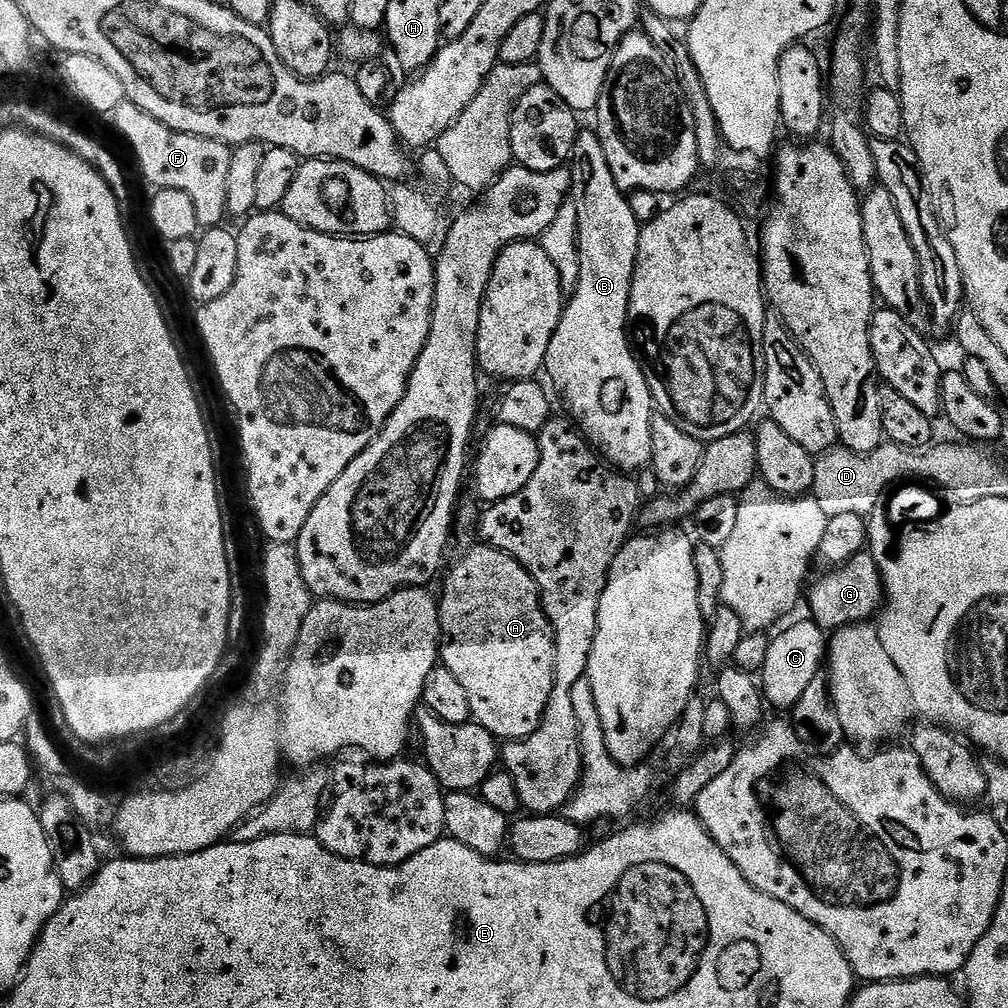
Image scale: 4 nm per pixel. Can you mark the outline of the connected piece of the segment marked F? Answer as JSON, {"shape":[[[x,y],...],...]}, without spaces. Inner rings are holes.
{"shape":[[[127,98],[110,113],[110,120],[128,139],[128,144],[140,163],[140,172],[153,184],[153,189],[182,190],[182,194],[188,195],[190,202],[194,202],[201,229],[218,228],[225,223],[228,216],[226,177],[232,157],[232,148],[229,145],[210,138],[170,130],[170,126],[158,122],[158,118],[146,114],[146,110],[134,106]]]}

